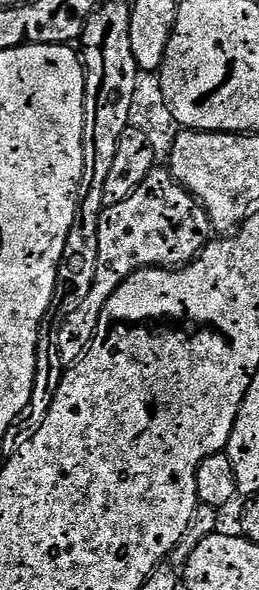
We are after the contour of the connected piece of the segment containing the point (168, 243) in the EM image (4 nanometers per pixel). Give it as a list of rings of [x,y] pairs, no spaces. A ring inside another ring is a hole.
[[[152,170],[127,196],[108,203],[99,216],[97,274],[83,299],[66,313],[65,323],[59,329],[64,345],[82,345],[85,337],[94,332],[105,302],[124,276],[140,266],[171,266],[186,261],[196,251],[197,244],[191,241],[191,235],[195,232],[197,201],[170,171],[159,171]]]

